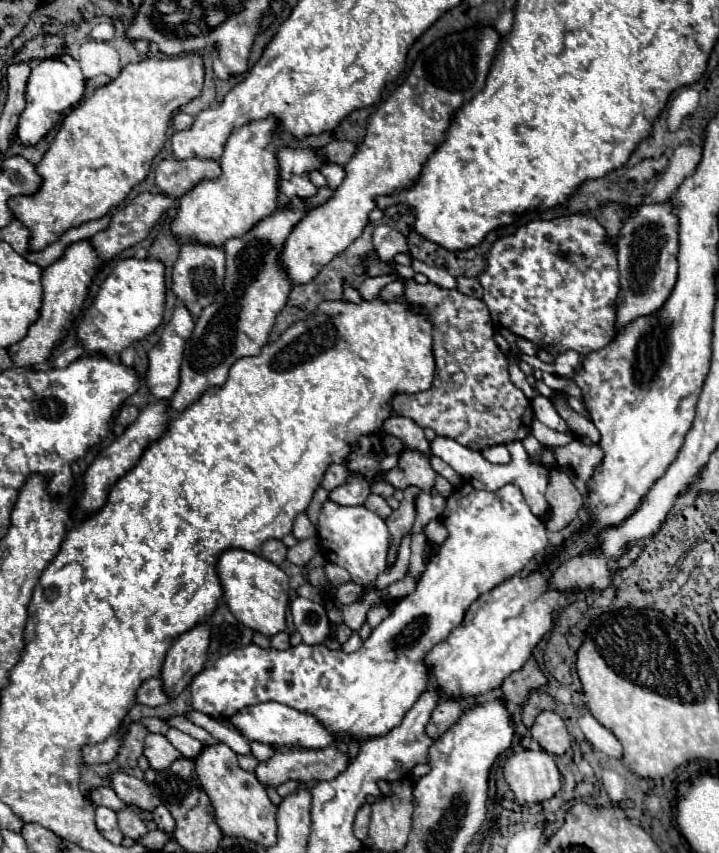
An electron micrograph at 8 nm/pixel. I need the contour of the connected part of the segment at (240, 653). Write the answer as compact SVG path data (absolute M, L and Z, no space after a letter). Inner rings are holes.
M464 481L446 499L446 509L440 515L440 521L448 529L448 539L440 545L438 553L428 559L426 571L416 591L398 601L398 605L390 611L390 617L386 617L370 633L370 637L358 651L344 653L332 651L326 645L304 643L286 651L278 651L272 647L262 649L254 643L242 649L234 649L226 657L220 657L212 667L202 669L192 679L192 707L214 719L224 719L226 707L248 707L262 701L276 701L316 717L336 741L366 741L372 737L382 737L390 729L398 727L406 711L430 685L428 669L424 667L426 653L434 645L442 643L450 635L450 631L462 623L466 609L482 593L488 593L502 581L522 573L522 569L528 567L528 563L536 555L544 553L544 549L550 545L544 521L530 511L522 497L522 491L516 485L504 485L498 491L480 491Z

